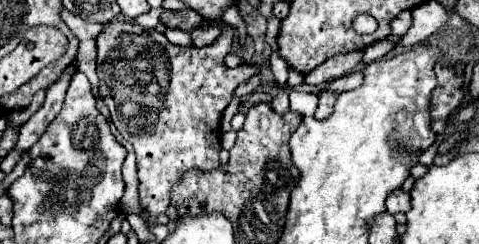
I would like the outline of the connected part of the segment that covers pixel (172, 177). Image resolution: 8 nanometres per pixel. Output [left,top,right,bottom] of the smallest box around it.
[98,21,256,215]

